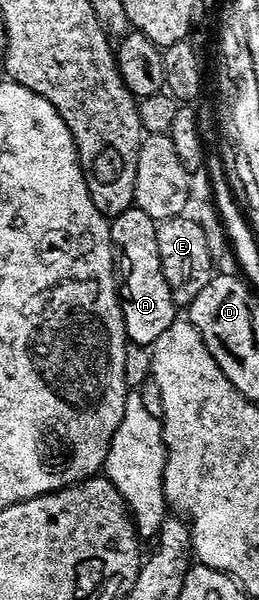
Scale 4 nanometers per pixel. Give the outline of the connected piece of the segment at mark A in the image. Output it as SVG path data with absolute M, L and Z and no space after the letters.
M135 204L110 222L124 331L129 342L147 348L178 318L176 301L170 296L170 284L166 284L166 276L162 276L162 260L158 260L156 224L157 219L146 216L146 212L139 210Z

